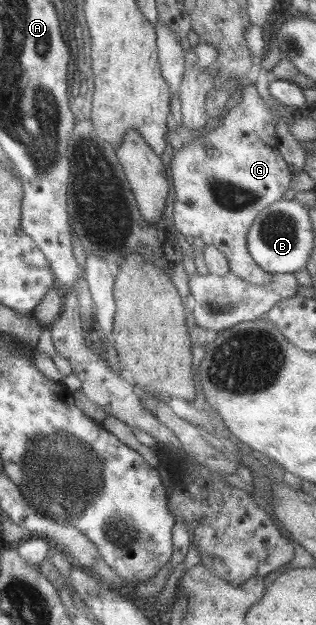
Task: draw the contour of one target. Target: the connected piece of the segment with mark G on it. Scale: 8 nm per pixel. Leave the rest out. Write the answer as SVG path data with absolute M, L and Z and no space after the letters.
M251 83L243 87L236 93L235 101L227 105L213 130L203 135L191 135L181 148L173 152L170 158L169 178L172 180L175 195L171 206L175 230L184 237L198 236L205 245L214 246L227 259L231 273L239 276L247 284L261 286L270 283L272 274L265 272L253 262L246 247L246 234L256 214L269 207L269 204L280 200L289 189L289 181L293 174L289 172L278 151L280 142L272 120L281 116L278 111L263 103L255 91L256 88L257 86Z

